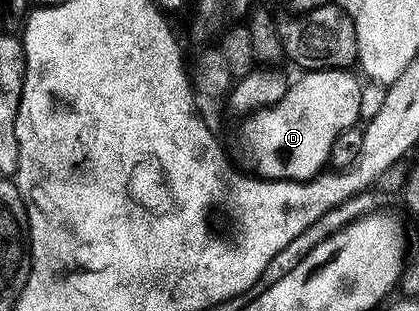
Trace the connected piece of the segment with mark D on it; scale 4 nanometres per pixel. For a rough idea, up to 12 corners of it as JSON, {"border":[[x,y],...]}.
{"border":[[306,71],[248,113],[237,148],[263,180],[312,180],[360,121],[362,81]]}

